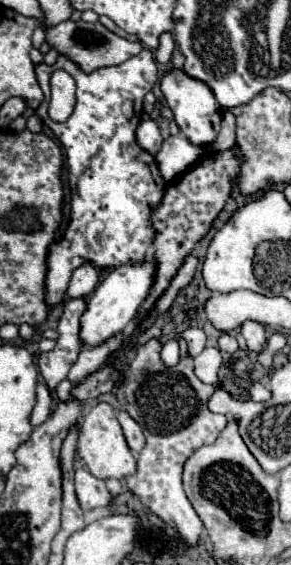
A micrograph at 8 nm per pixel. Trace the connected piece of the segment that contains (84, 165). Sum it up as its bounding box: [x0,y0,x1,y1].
[35,55,165,307]

